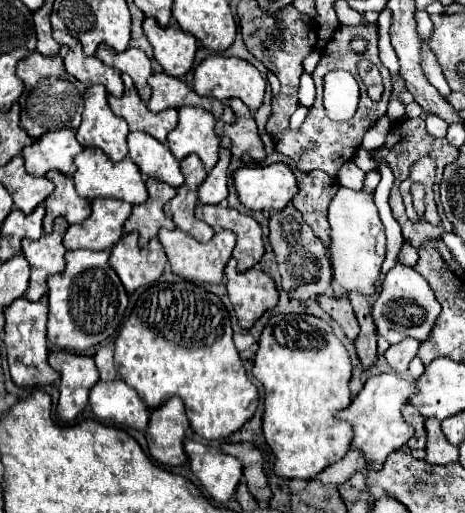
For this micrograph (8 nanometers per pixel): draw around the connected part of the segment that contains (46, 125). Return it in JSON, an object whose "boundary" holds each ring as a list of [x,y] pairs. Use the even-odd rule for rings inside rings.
{"boundary":[[[65,46],[53,58],[43,56],[39,52],[33,52],[31,56],[23,58],[17,64],[17,76],[25,84],[25,90],[23,90],[21,98],[19,98],[19,104],[21,104],[21,128],[31,138],[39,138],[41,134],[51,132],[51,130],[77,128],[81,124],[85,86],[77,78],[73,78],[73,76],[69,76],[65,72],[65,68],[63,68],[65,54],[67,54]]]}

